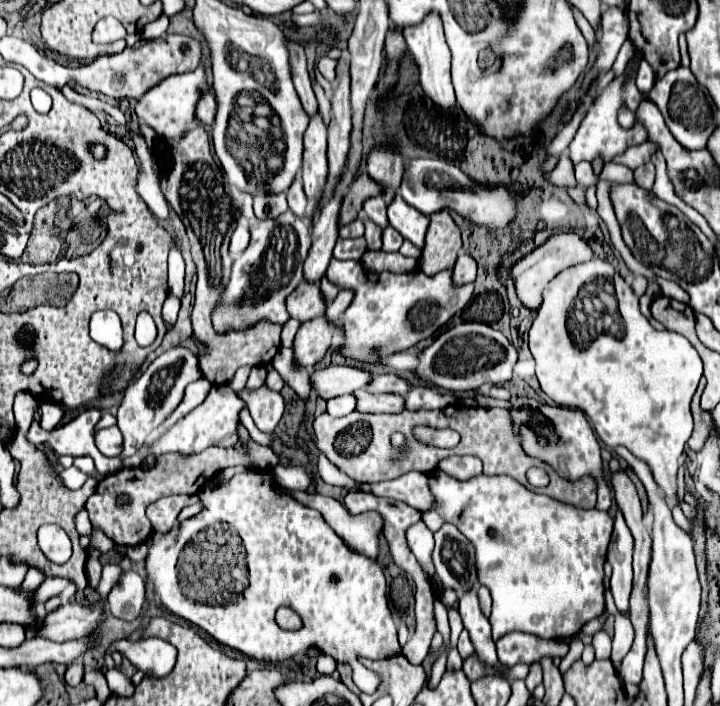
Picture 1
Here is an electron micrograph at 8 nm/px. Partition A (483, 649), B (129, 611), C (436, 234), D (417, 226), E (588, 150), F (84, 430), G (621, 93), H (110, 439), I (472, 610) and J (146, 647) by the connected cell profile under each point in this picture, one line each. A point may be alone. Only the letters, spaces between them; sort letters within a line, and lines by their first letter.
A I
B
C
D
E G
F
H
J

